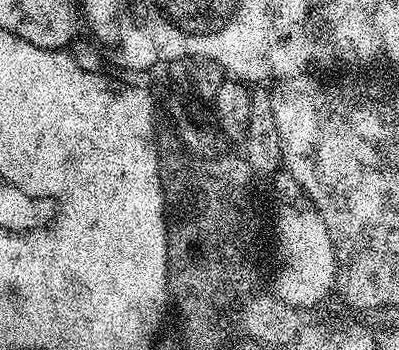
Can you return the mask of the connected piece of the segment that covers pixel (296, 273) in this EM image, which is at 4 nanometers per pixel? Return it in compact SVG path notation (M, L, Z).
M289 174L275 175L272 183L274 183L274 260L278 263L274 268L272 292L288 306L311 310L310 308L316 307L329 292L332 292L336 284L332 238L328 238L328 230L324 222L319 218L313 204L302 193L302 187Z

